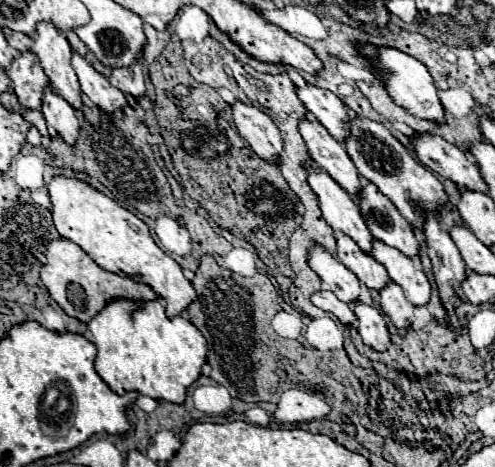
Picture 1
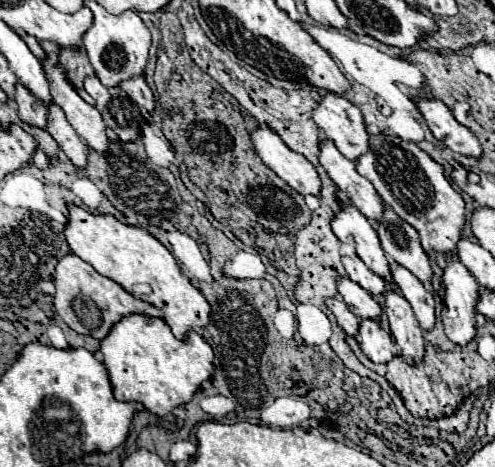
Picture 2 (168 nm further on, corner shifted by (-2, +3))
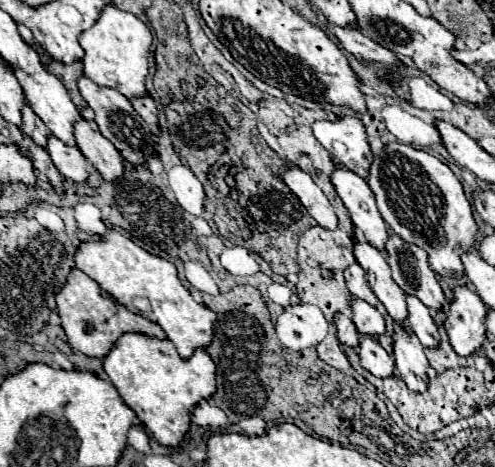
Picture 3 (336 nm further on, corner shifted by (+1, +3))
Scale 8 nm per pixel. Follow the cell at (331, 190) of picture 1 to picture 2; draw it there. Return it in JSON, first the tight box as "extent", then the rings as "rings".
{"extent":[332,201,392,283],"rings":[[[338,201],[338,209],[332,219],[332,231],[342,243],[350,243],[356,249],[358,257],[374,273],[382,275],[386,281],[392,283],[390,267],[374,227],[350,201]]]}

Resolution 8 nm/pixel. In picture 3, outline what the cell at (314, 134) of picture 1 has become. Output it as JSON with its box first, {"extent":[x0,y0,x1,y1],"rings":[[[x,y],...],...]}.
{"extent":[331,167,389,253],"rings":[[[343,167],[333,171],[331,183],[335,185],[335,191],[345,203],[351,221],[359,229],[359,233],[367,239],[367,243],[385,253],[385,241],[389,233],[383,217],[379,215],[379,209],[375,207],[375,195],[369,185],[359,175]]]}

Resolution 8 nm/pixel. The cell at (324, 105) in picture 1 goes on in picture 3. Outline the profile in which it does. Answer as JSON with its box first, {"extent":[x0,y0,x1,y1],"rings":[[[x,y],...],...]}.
{"extent":[315,117,373,179],"rings":[[[339,117],[337,121],[315,121],[317,141],[345,167],[367,179],[373,161],[367,133],[357,117]]]}

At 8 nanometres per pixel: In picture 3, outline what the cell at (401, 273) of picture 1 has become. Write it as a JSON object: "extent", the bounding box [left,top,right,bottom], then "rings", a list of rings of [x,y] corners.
{"extent":[407,297,439,347],"rings":[[[407,297],[407,307],[409,307],[409,325],[413,329],[413,333],[419,337],[423,347],[439,347],[439,331],[435,321],[431,319],[431,313],[427,311],[427,307],[423,307],[423,303],[419,303],[419,299],[415,297]]]}

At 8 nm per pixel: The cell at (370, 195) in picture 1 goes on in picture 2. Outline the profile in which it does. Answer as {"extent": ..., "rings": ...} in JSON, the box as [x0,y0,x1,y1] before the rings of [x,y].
{"extent":[376,207,432,283],"rings":[[[386,207],[382,219],[376,221],[376,233],[380,237],[384,253],[398,265],[412,271],[422,283],[428,283],[432,269],[428,255],[420,245],[416,229],[406,223],[394,209]]]}

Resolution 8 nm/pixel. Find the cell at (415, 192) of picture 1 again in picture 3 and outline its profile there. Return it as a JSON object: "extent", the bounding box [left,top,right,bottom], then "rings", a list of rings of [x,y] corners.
{"extent":[367,143,479,277],"rings":[[[387,143],[381,155],[373,155],[367,183],[375,193],[381,217],[405,243],[427,251],[431,269],[441,277],[461,277],[461,255],[471,251],[479,231],[471,203],[457,175],[435,155],[403,143]]]}

